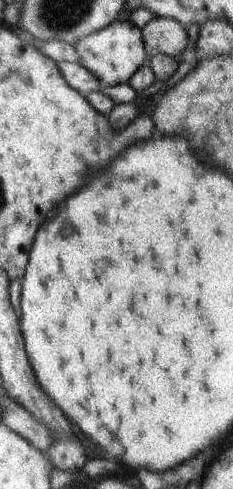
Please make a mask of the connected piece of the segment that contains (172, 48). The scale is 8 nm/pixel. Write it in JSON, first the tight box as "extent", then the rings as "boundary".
{"extent":[141,16,190,58],"boundary":[[[156,16],[141,28],[141,33],[148,58],[159,53],[172,57],[179,55],[190,43],[187,30],[172,18]]]}

